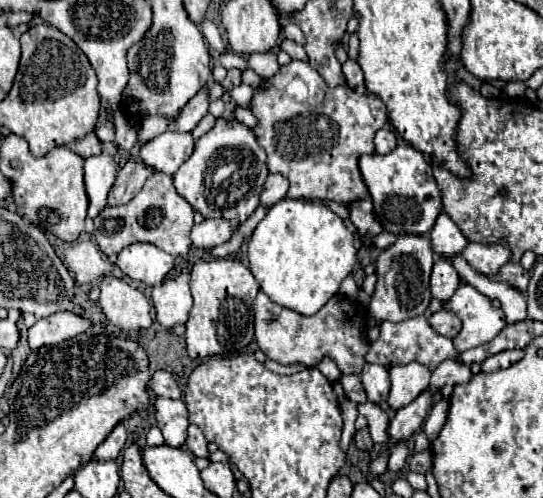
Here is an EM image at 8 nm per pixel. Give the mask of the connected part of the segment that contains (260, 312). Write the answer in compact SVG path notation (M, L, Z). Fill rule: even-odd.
M264 292L254 298L254 340L266 358L288 364L304 364L308 368L316 366L324 356L332 358L342 374L360 374L364 366L364 356L368 352L368 342L364 340L366 330L366 308L348 296L336 294L320 308L314 316L302 316L290 308L272 302Z

